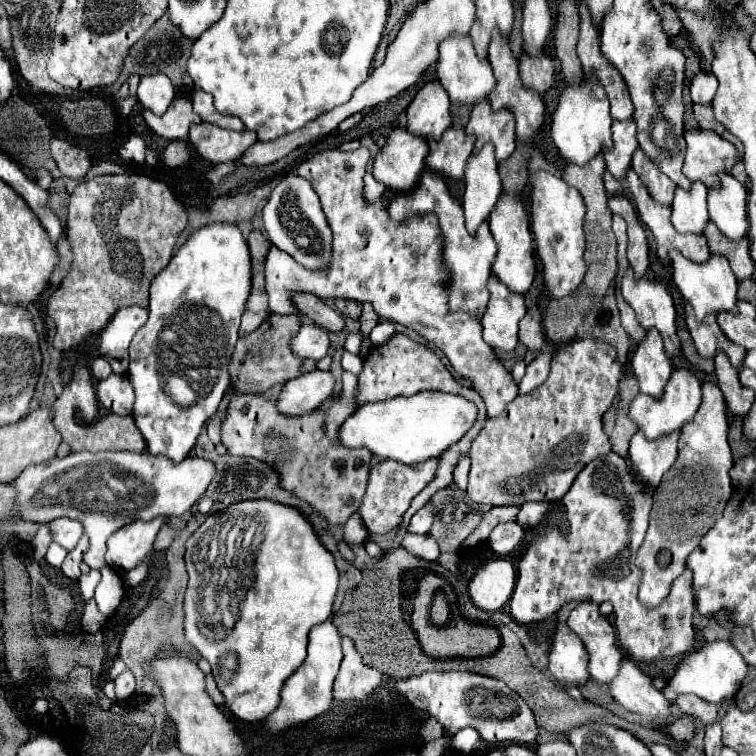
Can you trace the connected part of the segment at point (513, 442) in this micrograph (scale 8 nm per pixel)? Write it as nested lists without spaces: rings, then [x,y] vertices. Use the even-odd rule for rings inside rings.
[[[577,339],[577,341],[569,343],[569,345],[565,345],[563,349],[559,349],[555,353],[555,357],[551,359],[551,373],[549,373],[547,381],[541,387],[537,387],[533,393],[515,397],[513,403],[507,405],[505,413],[501,413],[503,417],[487,419],[483,431],[473,441],[473,447],[471,447],[471,471],[469,471],[469,483],[471,485],[467,485],[469,499],[474,503],[484,503],[491,506],[521,505],[521,503],[527,503],[527,501],[559,501],[569,491],[569,485],[573,483],[573,479],[577,477],[577,473],[583,469],[583,465],[587,465],[589,461],[593,461],[593,457],[601,457],[601,455],[605,455],[605,453],[611,451],[609,439],[607,439],[607,435],[603,433],[603,427],[601,427],[601,417],[611,407],[611,403],[613,403],[615,395],[617,395],[617,383],[619,383],[619,379],[621,379],[621,367],[617,363],[615,349],[609,343],[603,343],[603,341],[597,341],[597,339]]]

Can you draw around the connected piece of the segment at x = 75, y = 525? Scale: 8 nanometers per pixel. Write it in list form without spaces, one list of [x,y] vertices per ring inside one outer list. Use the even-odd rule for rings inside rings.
[[[61,517],[61,519],[55,519],[51,521],[51,535],[53,535],[53,541],[59,543],[63,549],[71,551],[75,549],[77,541],[81,539],[81,535],[85,533],[81,521],[75,521],[75,519],[67,519],[67,517]]]

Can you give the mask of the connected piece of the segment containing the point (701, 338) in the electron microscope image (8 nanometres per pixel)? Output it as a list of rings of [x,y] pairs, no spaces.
[[[685,305],[685,315],[687,315],[687,329],[695,341],[697,353],[705,359],[715,359],[717,351],[723,351],[731,365],[735,369],[743,369],[743,359],[745,359],[745,351],[739,345],[733,345],[719,329],[717,319],[709,317],[709,321],[699,321],[693,313],[693,309],[689,309],[689,305]]]

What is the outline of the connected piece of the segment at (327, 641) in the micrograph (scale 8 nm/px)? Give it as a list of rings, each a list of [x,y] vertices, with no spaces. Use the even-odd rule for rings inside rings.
[[[325,621],[317,627],[313,627],[309,631],[309,643],[307,643],[307,659],[303,661],[303,665],[285,681],[283,689],[281,689],[281,705],[269,715],[269,719],[265,719],[265,729],[269,733],[277,733],[283,731],[287,727],[305,723],[321,713],[325,713],[331,707],[333,695],[331,695],[331,687],[333,687],[333,679],[339,671],[339,665],[343,661],[343,651],[341,651],[341,635],[337,631],[337,627],[333,625],[333,621]]]

